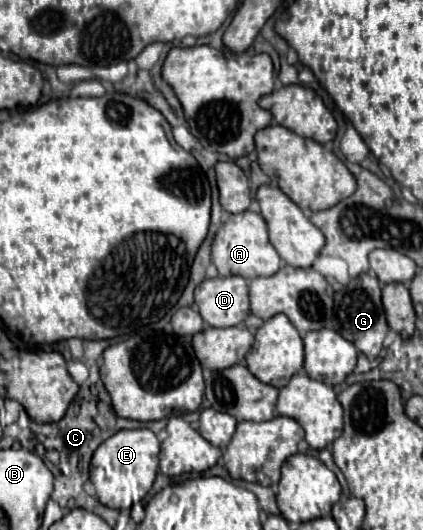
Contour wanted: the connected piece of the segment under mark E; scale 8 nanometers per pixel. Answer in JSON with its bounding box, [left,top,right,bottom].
[90,429,160,511]

